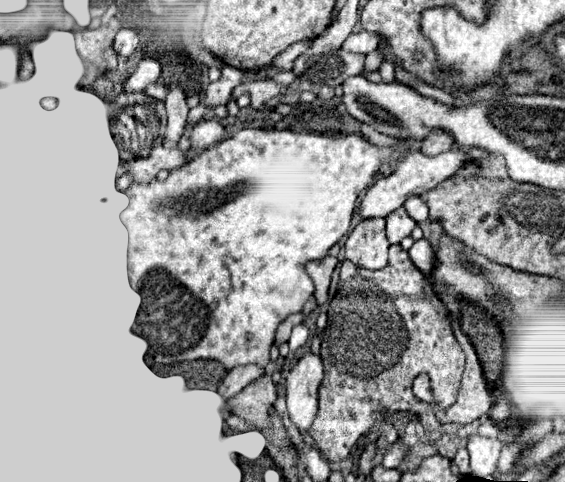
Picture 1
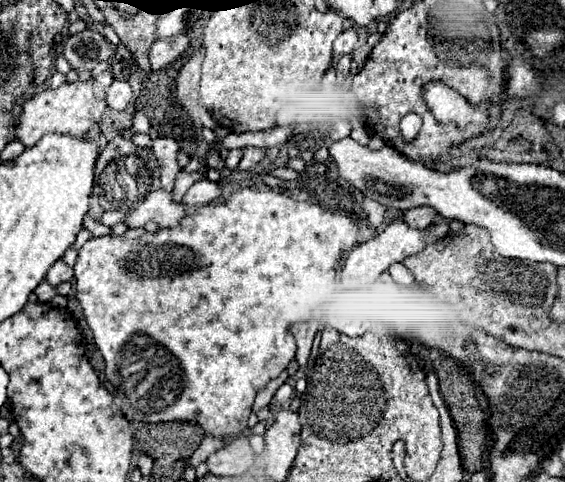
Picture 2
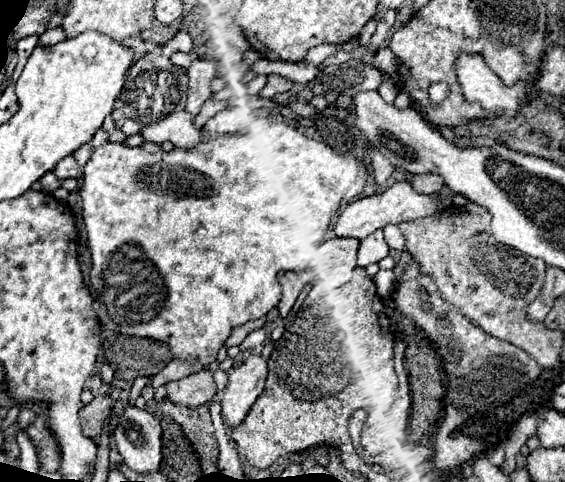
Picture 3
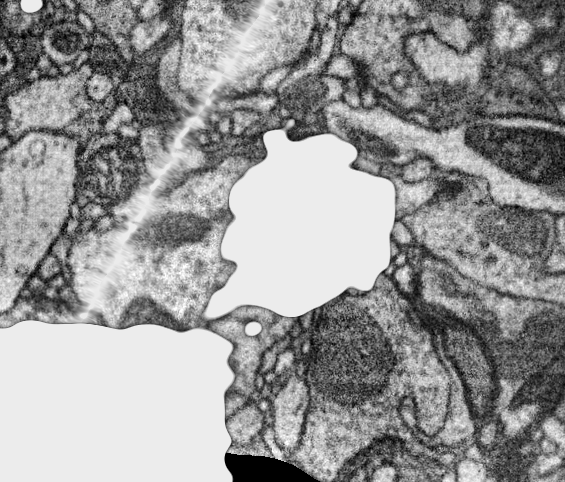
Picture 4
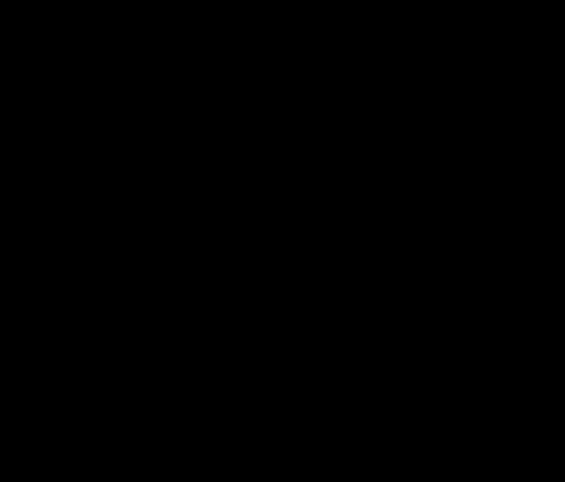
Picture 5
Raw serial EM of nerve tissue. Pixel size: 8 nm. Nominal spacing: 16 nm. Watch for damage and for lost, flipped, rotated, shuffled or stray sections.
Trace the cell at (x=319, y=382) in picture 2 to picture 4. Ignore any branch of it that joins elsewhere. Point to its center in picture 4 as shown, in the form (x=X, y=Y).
(x=371, y=352)

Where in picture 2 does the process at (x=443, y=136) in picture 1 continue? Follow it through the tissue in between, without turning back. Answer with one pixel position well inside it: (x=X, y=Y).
(x=423, y=216)

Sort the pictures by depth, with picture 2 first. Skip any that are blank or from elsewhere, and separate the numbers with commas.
2, 3, 4, 1

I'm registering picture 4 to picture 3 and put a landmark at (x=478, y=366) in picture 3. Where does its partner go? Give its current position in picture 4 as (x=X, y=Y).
(x=518, y=331)

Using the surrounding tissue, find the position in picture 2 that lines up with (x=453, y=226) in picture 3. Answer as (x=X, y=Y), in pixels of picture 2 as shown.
(x=456, y=251)

